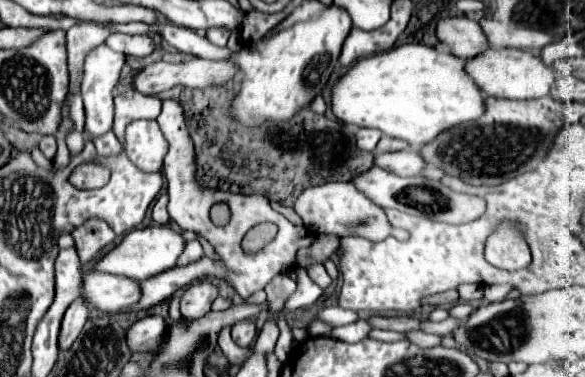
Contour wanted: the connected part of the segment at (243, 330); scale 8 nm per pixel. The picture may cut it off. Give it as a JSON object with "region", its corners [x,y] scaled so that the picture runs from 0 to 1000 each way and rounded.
{"region":[[[419,849],[419,854],[409,854],[395,870],[395,886],[398,886],[398,902],[409,912],[409,918],[429,918],[436,891],[439,891],[439,870],[436,870],[436,854],[432,849]]]}

